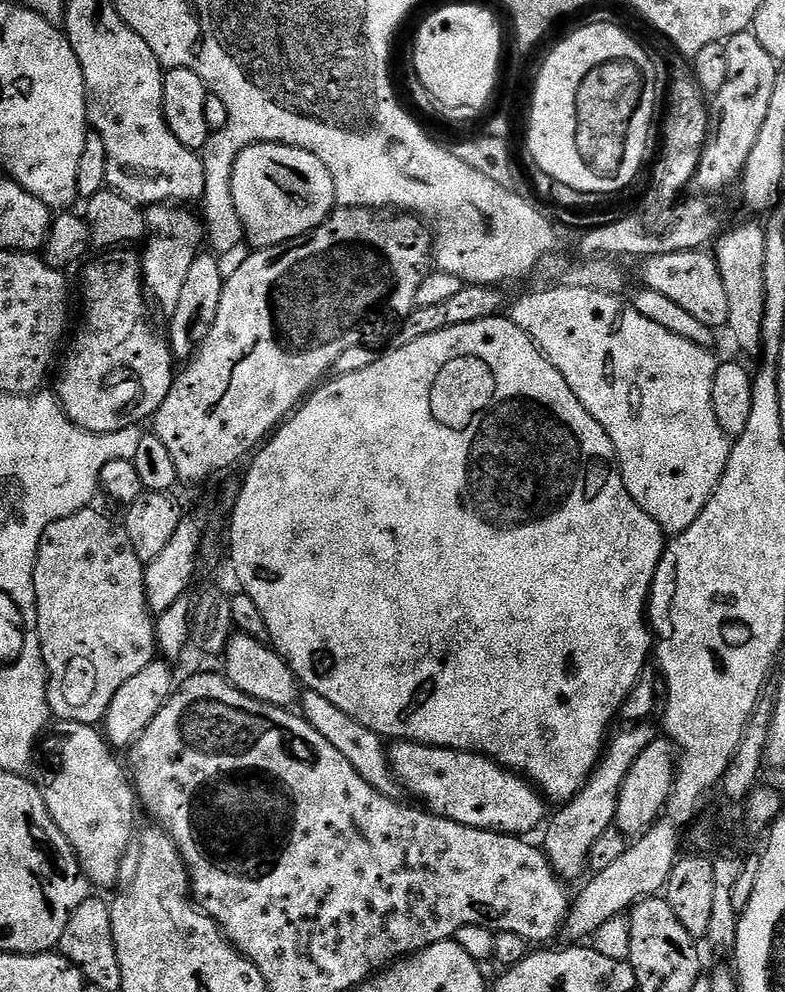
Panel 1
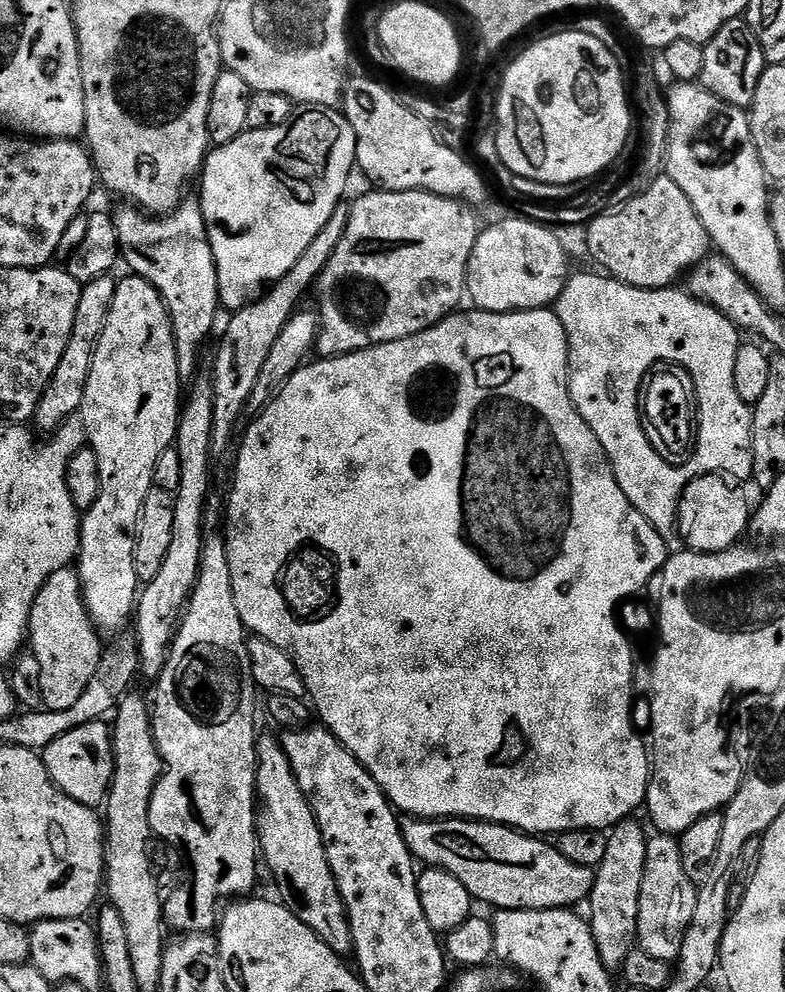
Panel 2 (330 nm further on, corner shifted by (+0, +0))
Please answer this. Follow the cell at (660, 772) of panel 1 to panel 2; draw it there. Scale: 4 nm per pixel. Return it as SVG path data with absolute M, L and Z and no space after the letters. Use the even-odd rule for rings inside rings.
M636 818L623 820L608 832L606 858L595 869L594 886L586 901L592 937L598 946L600 960L616 974L623 969L628 955L637 947L638 902L642 902L642 878L646 870L646 846L650 839Z

